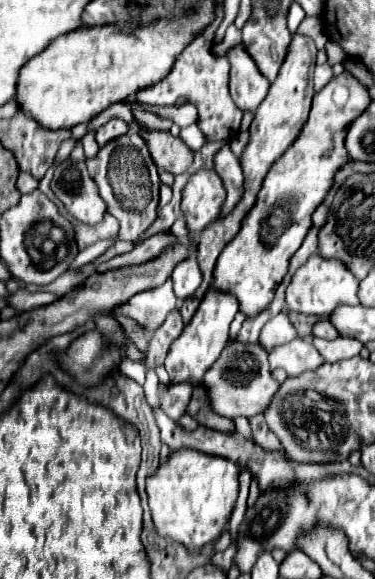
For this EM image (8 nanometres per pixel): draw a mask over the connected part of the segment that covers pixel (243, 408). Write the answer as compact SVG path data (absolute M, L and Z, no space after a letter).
M229 341L229 343L223 349L217 363L207 371L203 379L203 385L209 389L213 411L229 419L259 415L267 411L267 407L271 405L271 399L279 391L279 381L275 381L269 371L267 351L261 345L239 343L239 341Z

